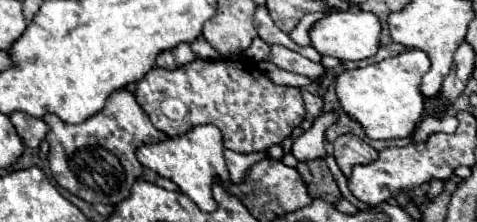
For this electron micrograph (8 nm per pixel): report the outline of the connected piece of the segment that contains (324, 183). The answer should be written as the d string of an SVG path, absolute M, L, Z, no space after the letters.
M322 158L298 162L296 170L304 178L304 182L308 186L308 194L312 198L324 198L326 202L332 202L332 204L340 198L340 190Z

